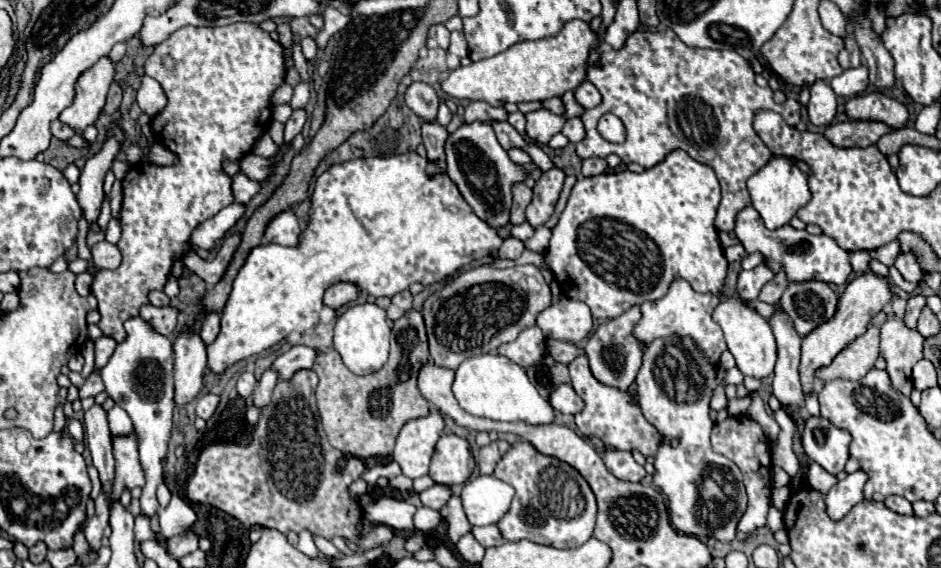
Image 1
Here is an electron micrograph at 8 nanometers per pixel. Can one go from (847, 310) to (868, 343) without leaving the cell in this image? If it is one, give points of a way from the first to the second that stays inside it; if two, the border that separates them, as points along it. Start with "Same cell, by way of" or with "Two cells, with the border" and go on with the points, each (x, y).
Two cells, with the border (820, 369), (828, 367), (840, 351), (843, 351), (860, 335), (864, 335), (870, 321), (880, 311), (886, 310)

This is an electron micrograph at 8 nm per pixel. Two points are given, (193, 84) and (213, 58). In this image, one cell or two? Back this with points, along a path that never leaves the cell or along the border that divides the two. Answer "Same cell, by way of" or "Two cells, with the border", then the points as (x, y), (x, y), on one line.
Same cell, by way of (208, 72)

